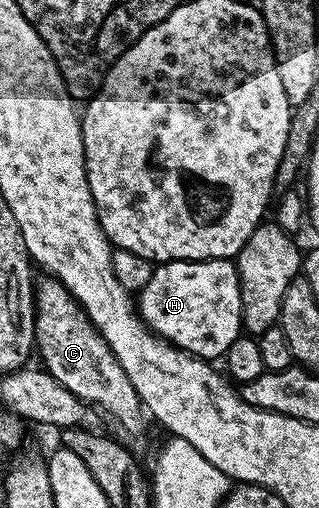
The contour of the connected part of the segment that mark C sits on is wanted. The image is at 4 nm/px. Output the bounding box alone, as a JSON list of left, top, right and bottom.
[34,275,146,437]

